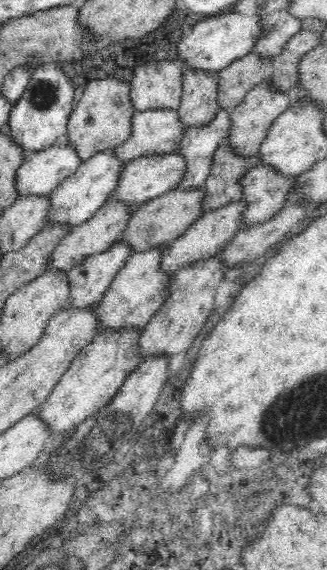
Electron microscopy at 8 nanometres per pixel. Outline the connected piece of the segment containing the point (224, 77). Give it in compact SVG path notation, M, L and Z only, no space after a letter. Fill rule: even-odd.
M252 51L217 72L220 108L228 111L236 108L254 87L270 77L272 62L272 57Z

